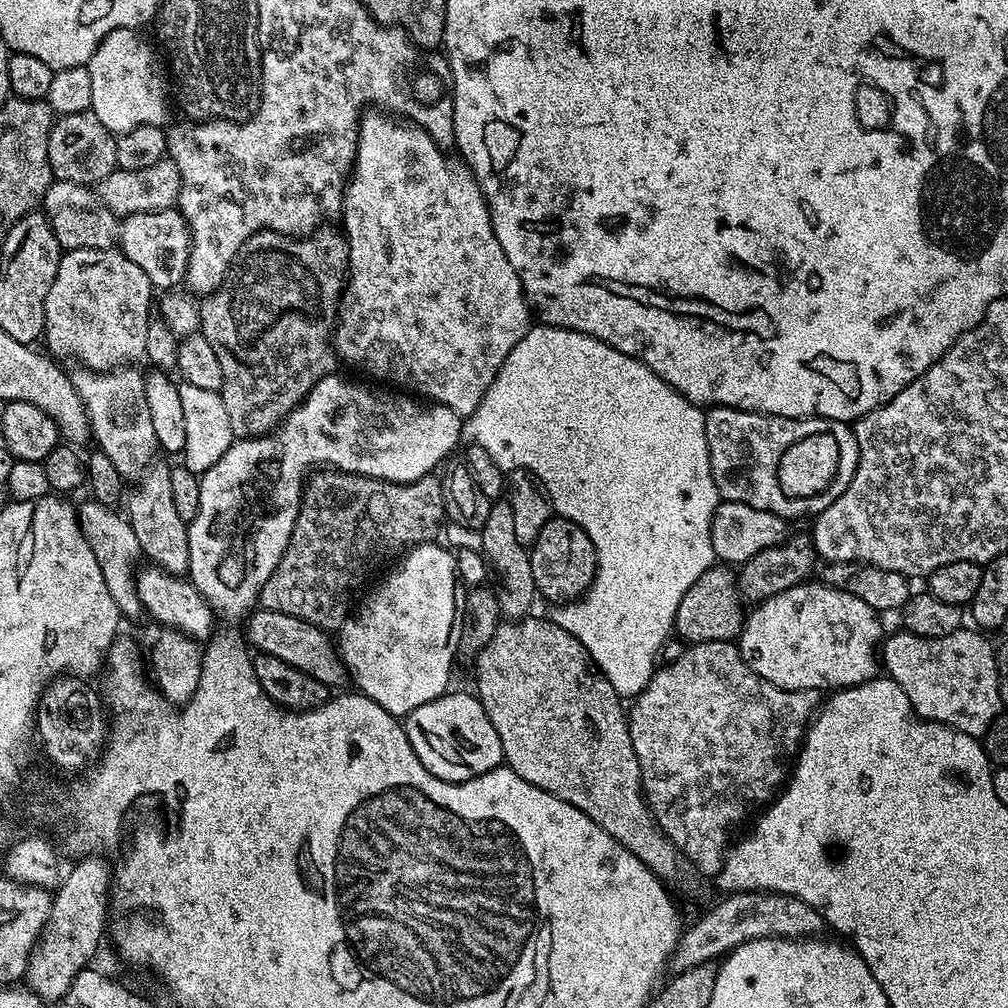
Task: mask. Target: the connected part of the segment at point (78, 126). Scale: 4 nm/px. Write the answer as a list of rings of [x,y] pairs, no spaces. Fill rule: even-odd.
[[[91,110],[60,116],[52,125],[48,153],[52,175],[57,180],[96,186],[117,169],[117,137]]]

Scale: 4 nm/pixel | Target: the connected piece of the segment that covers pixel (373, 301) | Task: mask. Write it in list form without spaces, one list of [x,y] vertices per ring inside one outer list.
[[[368,110],[361,115],[360,132],[356,135],[356,163],[344,185],[344,206],[342,209],[342,231],[348,242],[348,274],[346,287],[342,293],[342,303],[338,309],[338,323],[334,329],[336,355],[352,368],[373,376],[376,380],[389,380],[397,384],[397,389],[407,390],[420,398],[427,398],[437,404],[445,404],[461,418],[471,416],[486,390],[494,382],[498,370],[506,362],[510,350],[522,342],[530,327],[528,299],[520,285],[510,258],[502,250],[492,229],[492,219],[488,213],[488,203],[476,185],[476,179],[463,159],[451,160],[445,149],[419,124],[397,118],[383,110]]]

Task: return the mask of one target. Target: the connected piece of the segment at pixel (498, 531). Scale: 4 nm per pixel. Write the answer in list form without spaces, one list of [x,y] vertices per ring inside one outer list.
[[[501,498],[490,506],[490,515],[486,518],[486,526],[479,528],[481,546],[490,587],[498,598],[501,617],[509,621],[518,620],[529,615],[532,603],[538,600],[534,574],[532,573],[532,557],[529,549],[518,542],[514,535],[514,510],[510,510],[507,499]]]

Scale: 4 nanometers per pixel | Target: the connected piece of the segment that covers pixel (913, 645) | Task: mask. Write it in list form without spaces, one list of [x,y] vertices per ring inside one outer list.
[[[972,626],[929,640],[899,631],[883,641],[882,668],[888,671],[887,679],[902,686],[913,713],[925,722],[947,724],[967,736],[983,737],[990,722],[1002,712],[997,649],[984,637],[987,635]]]

